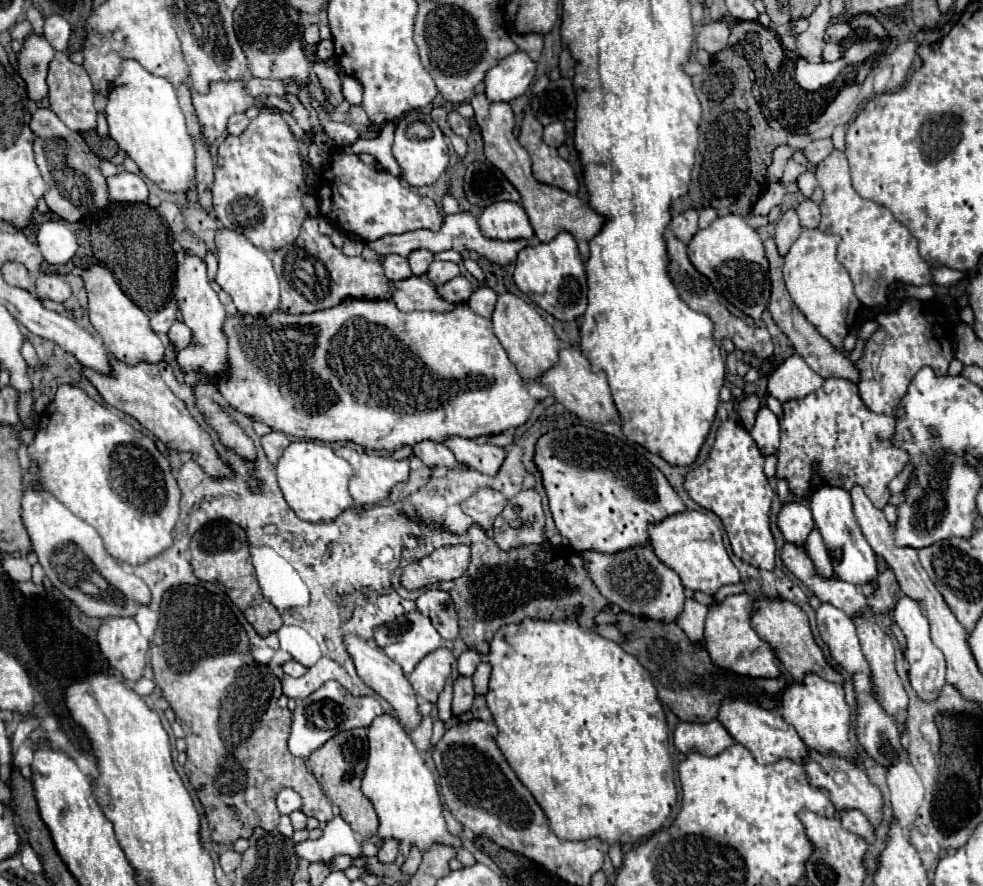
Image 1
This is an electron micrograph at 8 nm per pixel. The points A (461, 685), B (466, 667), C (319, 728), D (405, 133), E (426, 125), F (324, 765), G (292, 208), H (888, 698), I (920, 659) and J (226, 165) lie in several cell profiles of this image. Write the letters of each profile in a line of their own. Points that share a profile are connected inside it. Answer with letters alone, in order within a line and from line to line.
A
B
C
D E
F
G J
H
I

